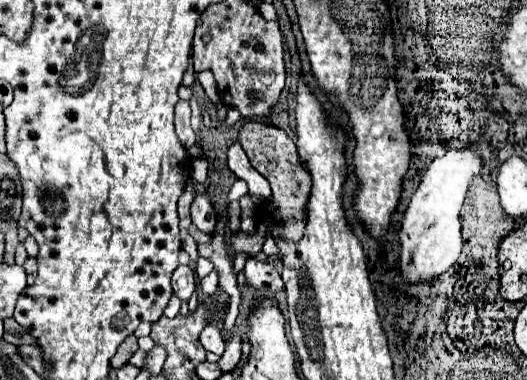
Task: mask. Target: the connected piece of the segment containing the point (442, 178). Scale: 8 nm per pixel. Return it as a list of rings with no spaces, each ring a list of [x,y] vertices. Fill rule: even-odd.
[[[452,149],[444,157],[438,157],[428,165],[418,189],[408,203],[408,209],[404,211],[402,229],[398,233],[402,245],[398,271],[408,285],[436,281],[460,257],[460,209],[466,197],[466,189],[480,175],[480,169],[482,157],[470,149]]]

